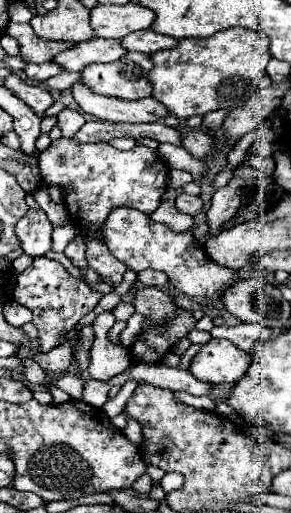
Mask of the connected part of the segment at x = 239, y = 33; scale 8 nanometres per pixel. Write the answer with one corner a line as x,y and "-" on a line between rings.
231,27
217,31
207,39
179,39
177,47
151,53
153,69
149,71
149,81
153,85
153,97
171,109
171,115
187,119
191,115
205,115
215,109
235,109
243,105
259,89
269,87
271,79
267,75
269,61
269,41
249,29

